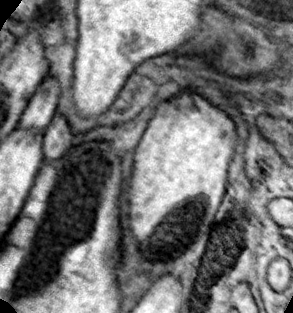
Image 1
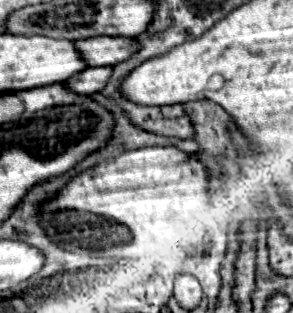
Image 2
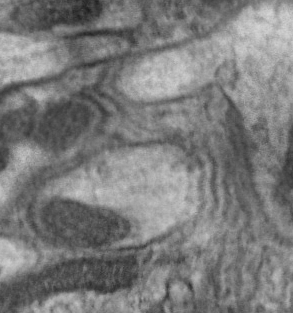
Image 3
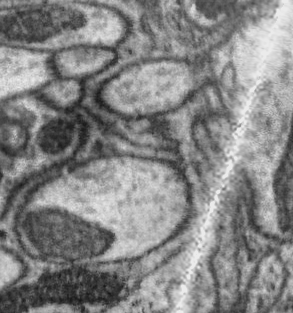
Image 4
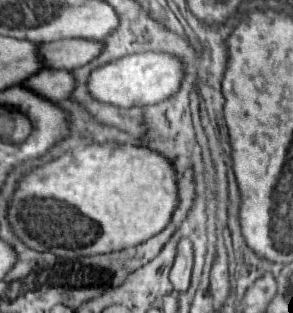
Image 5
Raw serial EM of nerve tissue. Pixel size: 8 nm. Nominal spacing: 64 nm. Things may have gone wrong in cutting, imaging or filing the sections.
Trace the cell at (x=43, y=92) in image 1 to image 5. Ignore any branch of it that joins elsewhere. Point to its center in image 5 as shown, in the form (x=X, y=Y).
(x=70, y=54)

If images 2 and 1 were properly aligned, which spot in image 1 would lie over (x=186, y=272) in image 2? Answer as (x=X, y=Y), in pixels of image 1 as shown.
(x=267, y=200)

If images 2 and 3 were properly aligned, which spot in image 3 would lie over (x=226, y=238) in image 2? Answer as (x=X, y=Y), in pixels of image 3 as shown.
(x=220, y=246)

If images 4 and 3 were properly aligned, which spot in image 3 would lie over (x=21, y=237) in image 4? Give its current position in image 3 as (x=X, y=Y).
(x=24, y=226)

